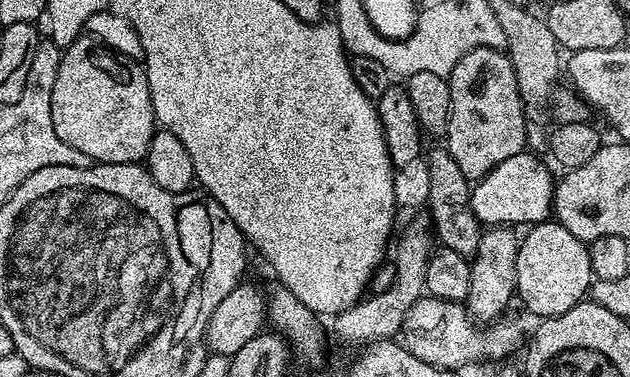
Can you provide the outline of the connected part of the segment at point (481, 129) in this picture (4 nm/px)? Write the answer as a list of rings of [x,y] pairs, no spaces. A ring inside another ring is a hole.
[[[478,47],[474,51],[466,51],[458,63],[454,63],[452,72],[448,74],[450,87],[450,123],[446,134],[446,150],[458,163],[458,168],[470,183],[475,183],[486,176],[498,163],[510,159],[510,155],[525,152],[527,127],[525,125],[525,108],[519,95],[518,79],[507,52]]]

